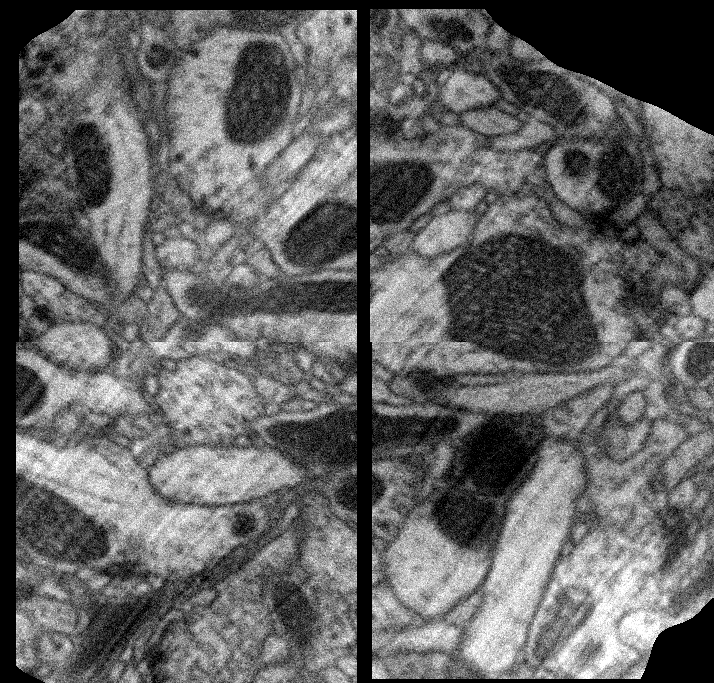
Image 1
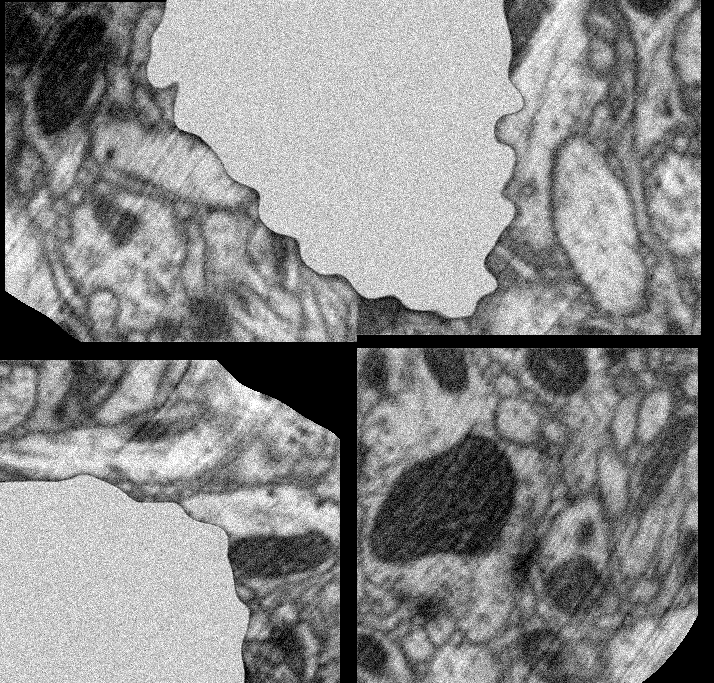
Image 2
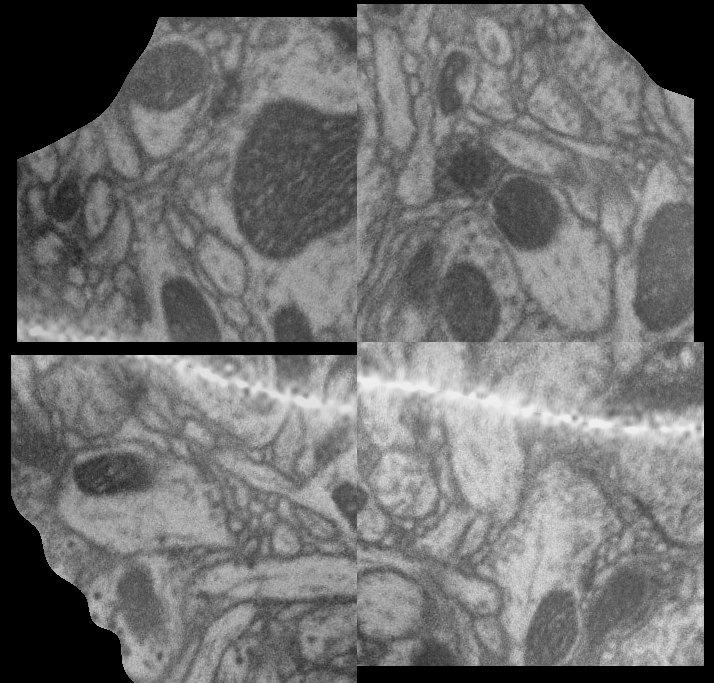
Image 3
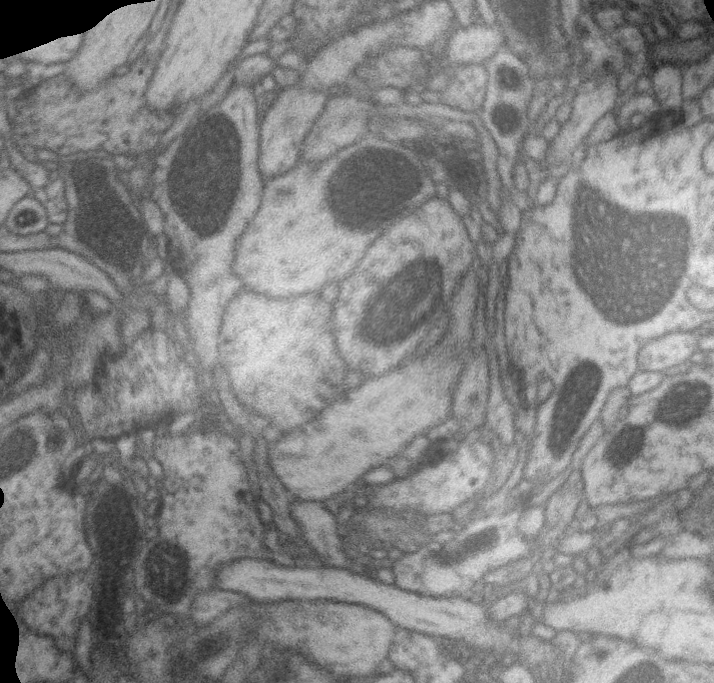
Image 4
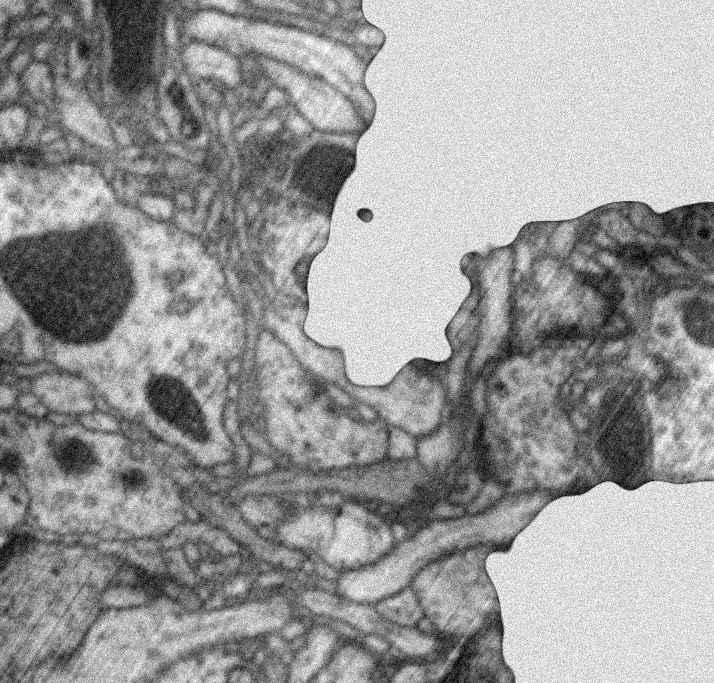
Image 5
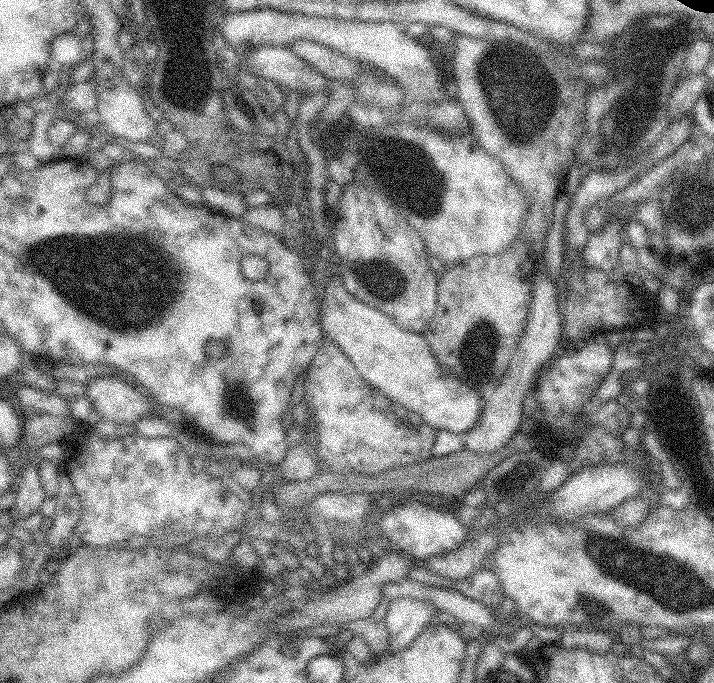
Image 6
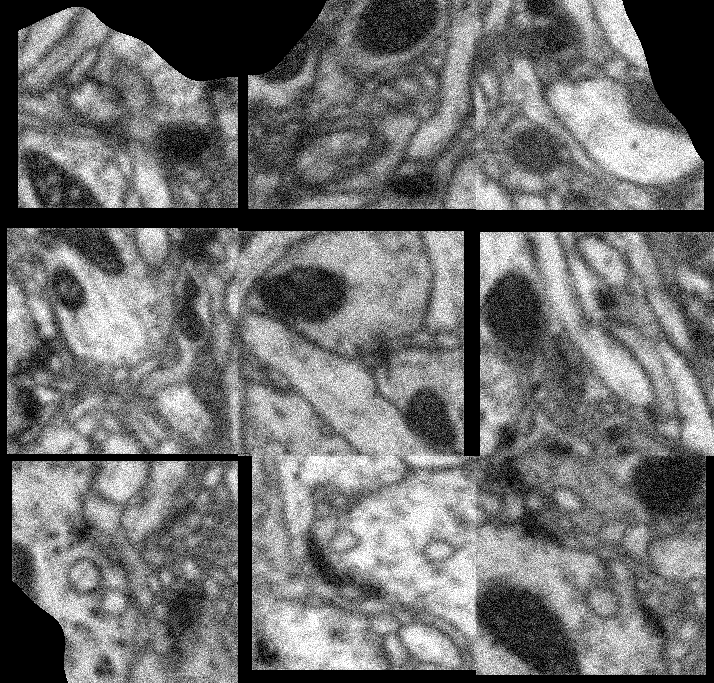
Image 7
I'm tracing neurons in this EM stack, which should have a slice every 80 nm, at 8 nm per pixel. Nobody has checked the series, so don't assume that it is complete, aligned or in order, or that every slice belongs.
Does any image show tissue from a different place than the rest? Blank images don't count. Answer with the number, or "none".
none

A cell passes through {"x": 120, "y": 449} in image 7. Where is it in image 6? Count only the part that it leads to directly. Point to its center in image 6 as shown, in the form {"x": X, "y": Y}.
{"x": 406, "y": 617}

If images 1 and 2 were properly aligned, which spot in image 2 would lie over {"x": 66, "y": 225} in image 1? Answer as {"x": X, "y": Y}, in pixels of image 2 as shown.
{"x": 91, "y": 405}

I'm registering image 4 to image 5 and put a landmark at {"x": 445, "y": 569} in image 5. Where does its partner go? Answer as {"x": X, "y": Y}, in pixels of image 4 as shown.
{"x": 342, "y": 612}

